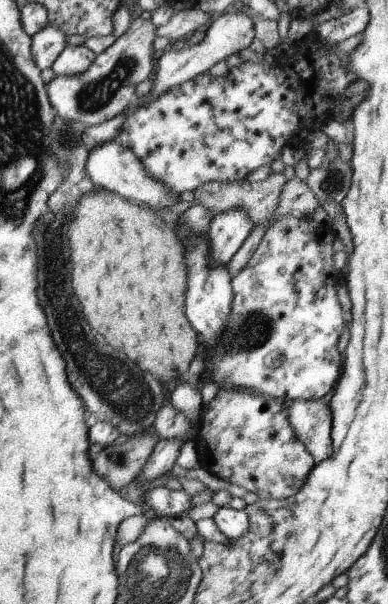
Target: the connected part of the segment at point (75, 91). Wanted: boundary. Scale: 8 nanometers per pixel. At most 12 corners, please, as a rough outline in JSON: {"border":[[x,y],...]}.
{"border":[[137,16],[85,72],[45,85],[54,114],[97,126],[154,73],[154,31]]}

